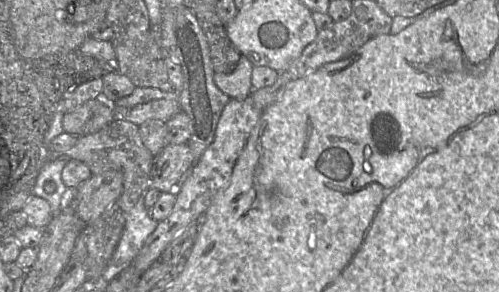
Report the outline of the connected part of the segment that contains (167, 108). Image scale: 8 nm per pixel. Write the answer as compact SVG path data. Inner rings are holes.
M135 87L126 97L112 104L114 119L130 121L141 125L148 120L167 122L181 111L178 94L153 87Z

